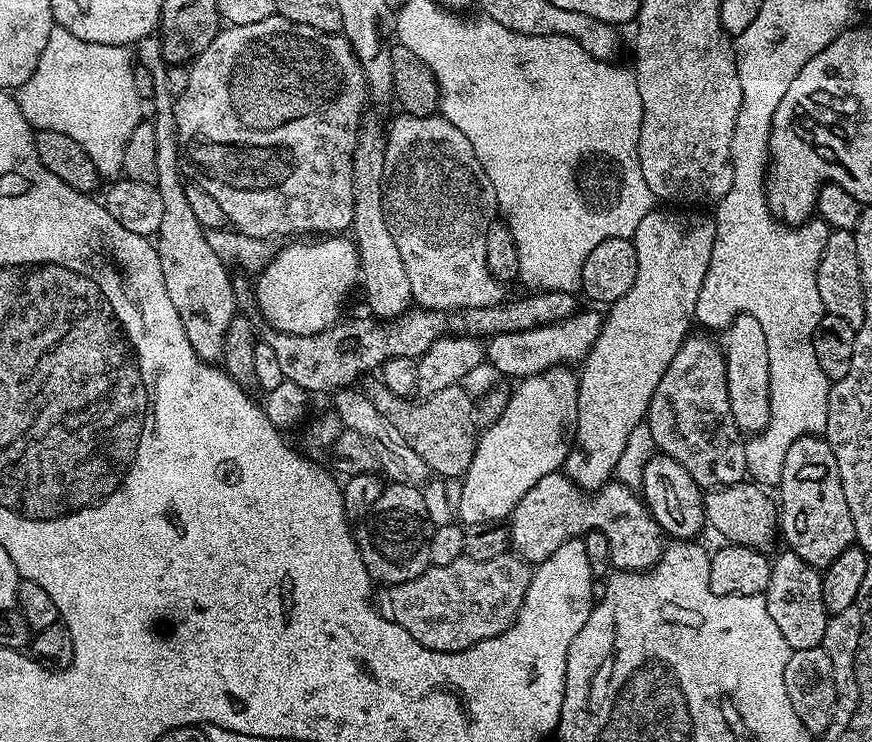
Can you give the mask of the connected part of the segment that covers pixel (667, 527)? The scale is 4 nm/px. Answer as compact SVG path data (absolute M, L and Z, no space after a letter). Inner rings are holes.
M663 454L652 455L642 470L640 488L642 499L661 532L677 541L688 542L696 538L700 531L705 531L704 492L694 478L690 478L690 474L686 474L686 470L674 462L674 458Z

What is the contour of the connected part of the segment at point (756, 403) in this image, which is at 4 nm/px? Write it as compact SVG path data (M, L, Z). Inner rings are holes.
M740 313L727 328L724 341L727 362L727 384L730 394L731 413L741 433L763 432L772 416L770 410L770 366L766 334L755 316Z

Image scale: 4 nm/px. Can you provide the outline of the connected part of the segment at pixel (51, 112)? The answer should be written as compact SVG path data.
M53 26L50 38L46 38L46 50L42 50L42 58L38 58L38 66L34 66L34 74L26 78L23 86L15 89L14 95L26 122L30 122L33 129L54 130L66 134L66 138L74 138L74 142L78 142L92 159L101 177L116 178L123 173L122 154L126 154L126 142L130 142L134 126L142 122L142 97L138 90L134 90L134 52L131 47L82 42L82 38L70 34L70 30Z

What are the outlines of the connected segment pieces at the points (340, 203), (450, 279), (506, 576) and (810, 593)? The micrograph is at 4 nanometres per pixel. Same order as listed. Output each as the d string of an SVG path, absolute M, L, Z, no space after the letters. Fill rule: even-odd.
M279 14L262 18L262 22L234 24L221 30L214 42L210 42L210 46L206 46L206 50L202 50L202 54L191 61L188 74L189 81L185 92L175 97L177 138L182 149L182 160L191 183L202 186L202 190L206 190L206 194L210 194L210 198L214 198L214 202L222 206L225 221L233 229L259 240L272 240L277 238L276 236L288 236L291 232L344 234L351 229L354 218L352 159L356 139L360 136L360 126L366 116L364 103L369 103L370 93L362 66L343 34L314 30L314 26L290 22Z
M396 114L392 120L392 128L390 124L390 135L384 149L384 213L390 226L390 234L394 234L394 246L398 246L398 254L402 254L406 278L410 278L412 299L419 307L445 312L494 306L505 299L505 285L496 280L494 274L490 274L486 250L488 225L493 223L497 208L496 186L490 182L474 154L472 143L468 141L466 134L462 134L462 130L458 130L458 126L439 114ZM454 222L472 224L468 226L472 230L464 230L454 238L444 238L444 234L436 234L448 230L448 226L444 224Z
M511 551L504 552L498 558L486 558L485 560L472 560L466 555L460 555L456 561L450 562L449 565L428 567L425 572L418 574L418 578L410 578L408 582L381 587L379 589L380 593L376 596L376 600L374 596L374 607L387 620L394 622L398 626L402 626L402 630L406 630L410 634L410 638L414 638L422 646L426 646L430 650L438 650L439 652L461 652L478 642L489 640L498 634L502 634L516 621L516 615L520 612L520 607L526 596L526 590L530 586L530 578L532 577L533 571L533 565L529 564L527 560L523 560L520 556L513 554Z
M787 550L781 552L780 557L772 560L770 586L762 593L768 616L774 618L778 631L793 652L821 647L830 619L826 604L822 602L821 569L802 562L798 554Z

